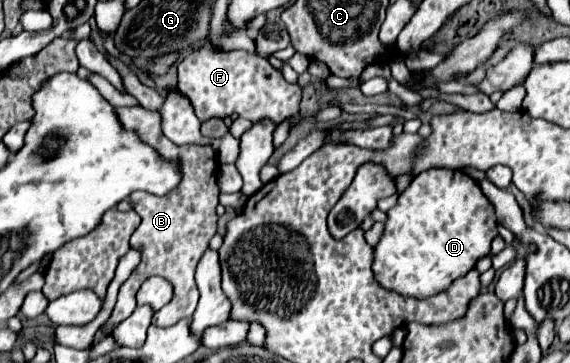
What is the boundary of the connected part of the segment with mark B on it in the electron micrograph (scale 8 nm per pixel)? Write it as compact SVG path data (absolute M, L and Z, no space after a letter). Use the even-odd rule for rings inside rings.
M141 106L117 108L115 112L117 112L117 118L123 122L123 128L135 130L141 136L141 142L149 144L163 160L179 162L181 184L173 192L167 192L165 196L153 196L147 192L133 192L129 196L133 210L141 216L141 224L133 232L129 244L133 250L139 250L141 262L119 290L113 314L101 328L105 332L105 336L109 336L113 332L113 328L133 312L135 294L137 294L139 286L151 276L163 276L167 282L173 284L173 298L169 304L154 314L153 325L171 326L171 324L179 322L181 318L193 316L193 312L197 308L197 300L199 300L199 290L197 290L193 272L195 272L199 258L207 250L209 240L217 232L215 206L217 206L217 196L219 196L217 160L215 160L215 152L211 150L211 146L193 146L193 144L177 146L177 144L173 144L171 140L167 140L161 134L159 114L145 110Z

